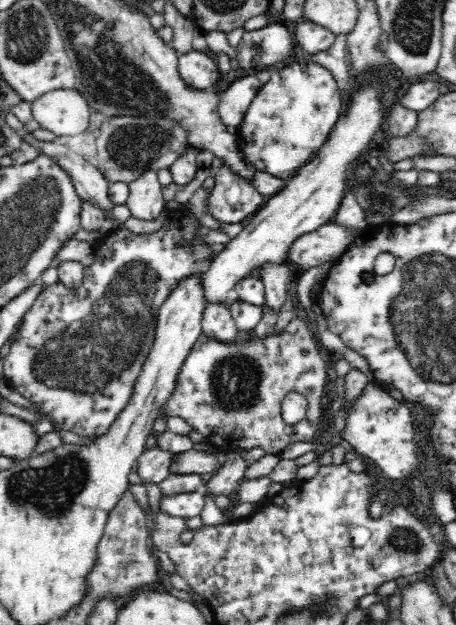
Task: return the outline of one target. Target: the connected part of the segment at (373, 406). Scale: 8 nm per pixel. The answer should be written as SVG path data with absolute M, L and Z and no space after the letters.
M370 383L356 400L354 408L346 414L345 422L343 439L351 444L356 454L368 456L374 460L380 466L380 472L397 482L411 476L412 471L419 464L417 459L421 452L414 444L412 410L404 401L394 400L378 385Z

